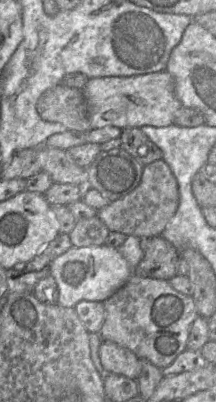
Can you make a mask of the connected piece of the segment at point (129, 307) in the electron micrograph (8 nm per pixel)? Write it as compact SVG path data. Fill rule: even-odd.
M132 274L128 281L103 302L105 320L99 332L104 341L114 342L163 369L186 348L189 330L199 316L192 296L175 290L167 280Z

